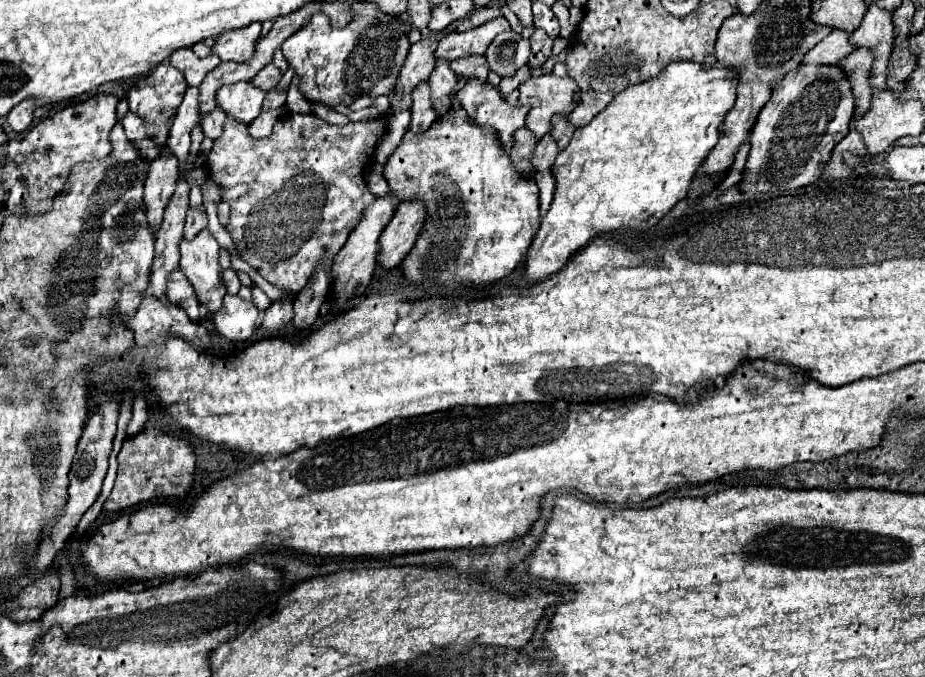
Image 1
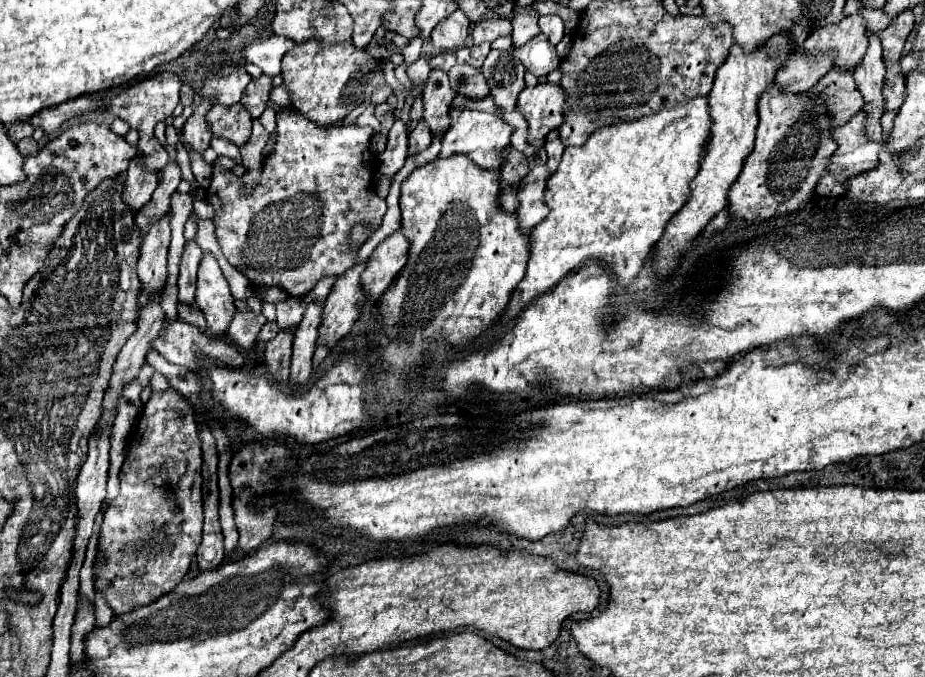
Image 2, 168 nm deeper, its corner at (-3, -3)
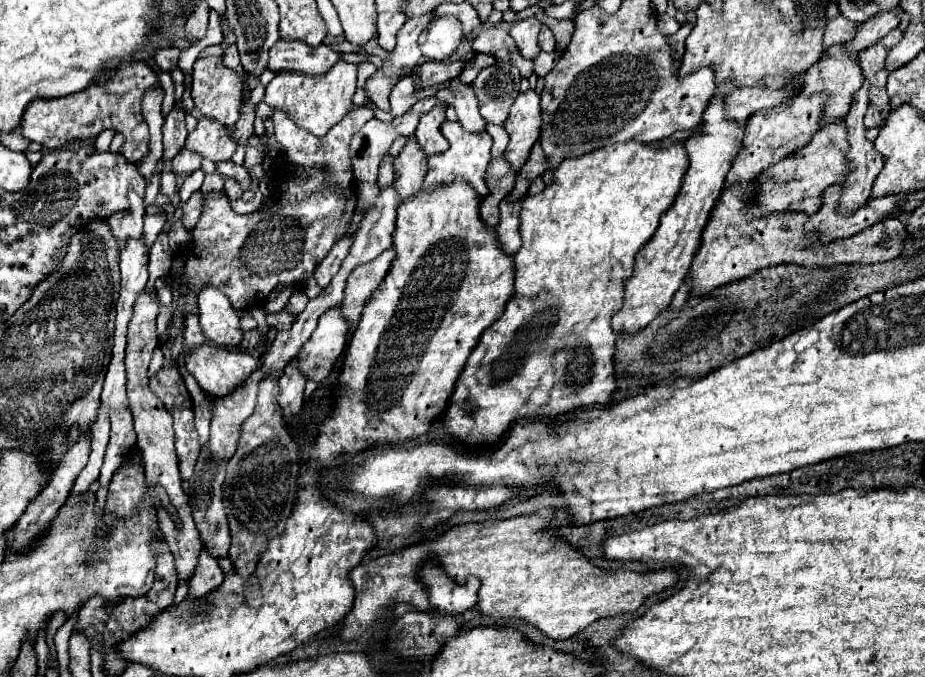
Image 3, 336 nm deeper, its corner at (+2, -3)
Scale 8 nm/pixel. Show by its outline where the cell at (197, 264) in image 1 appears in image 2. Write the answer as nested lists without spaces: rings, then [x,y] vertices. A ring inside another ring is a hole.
[[[206,253],[198,269],[196,305],[208,321],[208,331],[212,337],[220,337],[228,331],[230,321],[236,313],[234,297],[230,295],[228,281],[224,279],[216,259]]]

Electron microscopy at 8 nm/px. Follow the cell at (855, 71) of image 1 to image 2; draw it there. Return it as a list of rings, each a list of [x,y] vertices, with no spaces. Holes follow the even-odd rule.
[[[828,71],[808,93],[812,97],[820,97],[826,101],[826,113],[834,127],[850,121],[862,107],[864,99],[854,85],[852,71]]]

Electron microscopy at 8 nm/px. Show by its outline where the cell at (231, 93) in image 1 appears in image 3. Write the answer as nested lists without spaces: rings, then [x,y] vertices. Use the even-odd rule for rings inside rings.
[[[199,119],[195,131],[189,133],[185,145],[191,151],[201,153],[203,157],[209,157],[211,161],[221,161],[221,159],[231,159],[231,155],[237,149],[237,141],[229,135],[229,129],[215,119]]]

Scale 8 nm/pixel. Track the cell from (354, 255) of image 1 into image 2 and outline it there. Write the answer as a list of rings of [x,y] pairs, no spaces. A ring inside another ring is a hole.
[[[364,265],[350,267],[350,271],[338,277],[336,285],[332,287],[322,311],[322,323],[318,327],[318,345],[334,349],[336,343],[352,331],[366,301],[366,295],[360,287],[362,271]]]

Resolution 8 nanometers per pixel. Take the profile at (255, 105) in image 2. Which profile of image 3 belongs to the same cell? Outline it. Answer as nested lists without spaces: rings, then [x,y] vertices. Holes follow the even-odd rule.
[[[243,99],[241,115],[239,115],[237,123],[231,125],[231,133],[241,145],[247,145],[247,139],[253,133],[253,121],[255,121],[255,105],[251,103],[251,99]]]

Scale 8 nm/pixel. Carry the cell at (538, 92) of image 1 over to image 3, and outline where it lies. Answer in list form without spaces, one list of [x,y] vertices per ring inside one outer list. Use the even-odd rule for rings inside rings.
[[[533,89],[519,93],[519,97],[511,107],[509,119],[503,125],[511,137],[503,159],[511,163],[513,171],[519,171],[525,159],[529,157],[533,143],[541,135],[541,123],[543,121],[541,121],[539,95]]]

